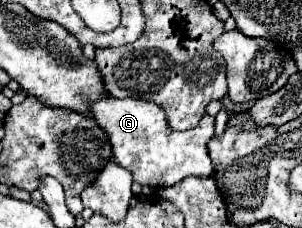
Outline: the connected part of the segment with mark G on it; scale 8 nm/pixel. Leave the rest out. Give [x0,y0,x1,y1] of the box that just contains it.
[91,96,215,188]

